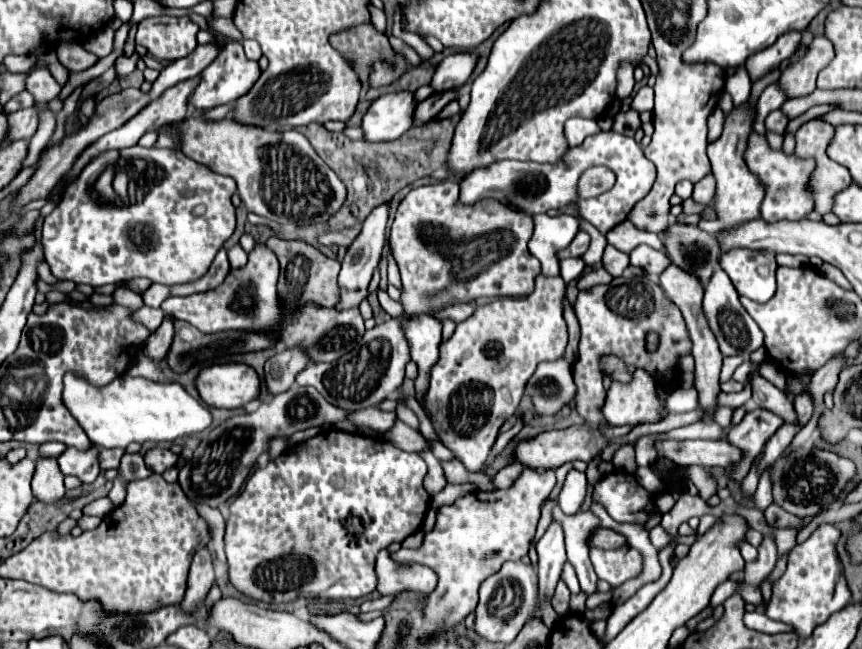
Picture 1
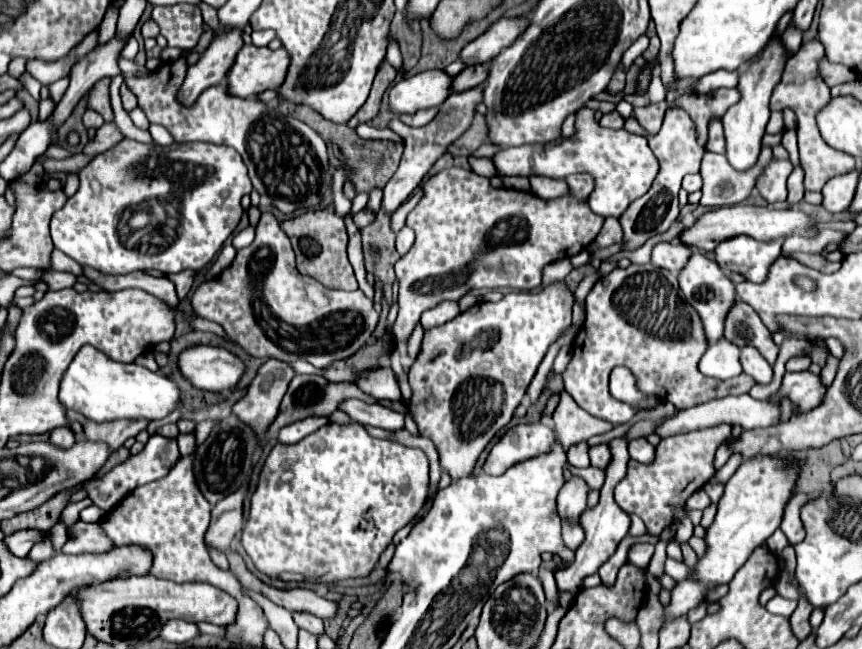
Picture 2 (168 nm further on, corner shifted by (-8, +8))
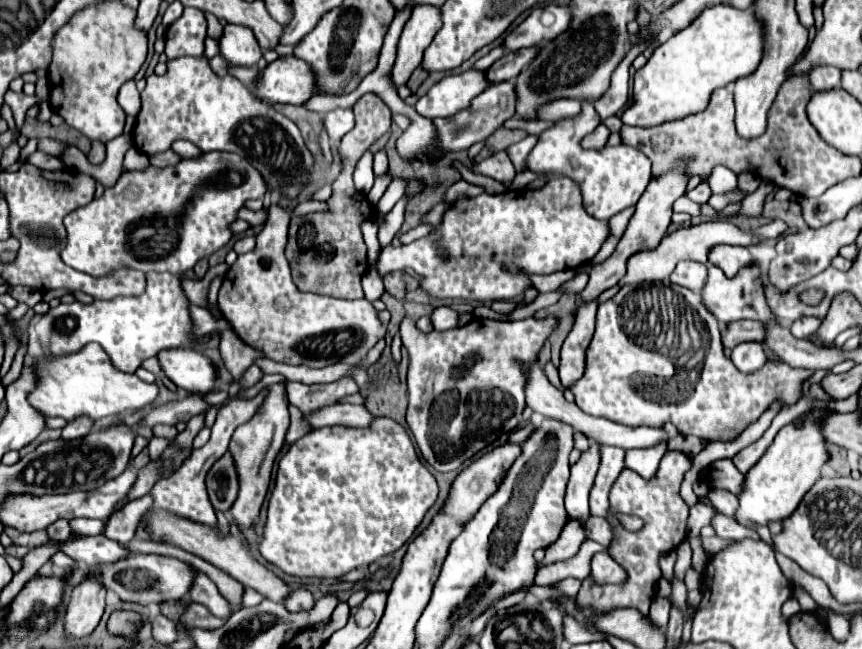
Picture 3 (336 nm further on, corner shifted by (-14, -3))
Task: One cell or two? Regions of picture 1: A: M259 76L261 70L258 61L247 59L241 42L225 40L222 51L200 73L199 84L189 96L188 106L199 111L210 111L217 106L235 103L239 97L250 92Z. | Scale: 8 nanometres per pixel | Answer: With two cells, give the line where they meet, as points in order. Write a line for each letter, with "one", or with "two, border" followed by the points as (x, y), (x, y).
A: one

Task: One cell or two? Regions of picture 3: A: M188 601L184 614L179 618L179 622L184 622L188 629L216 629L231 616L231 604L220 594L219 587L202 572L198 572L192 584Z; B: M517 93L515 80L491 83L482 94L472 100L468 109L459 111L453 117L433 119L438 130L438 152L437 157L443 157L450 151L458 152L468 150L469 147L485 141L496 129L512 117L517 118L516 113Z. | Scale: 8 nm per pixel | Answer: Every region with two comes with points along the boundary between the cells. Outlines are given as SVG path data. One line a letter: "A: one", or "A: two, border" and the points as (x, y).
A: two, border (190, 602), (199, 602), (214, 616), (225, 619)
B: one

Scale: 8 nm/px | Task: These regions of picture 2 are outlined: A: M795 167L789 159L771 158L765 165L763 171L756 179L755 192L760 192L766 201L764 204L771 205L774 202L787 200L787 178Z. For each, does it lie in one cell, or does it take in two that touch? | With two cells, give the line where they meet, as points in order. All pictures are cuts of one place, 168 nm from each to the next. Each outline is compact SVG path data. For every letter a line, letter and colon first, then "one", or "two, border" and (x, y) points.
A: one

